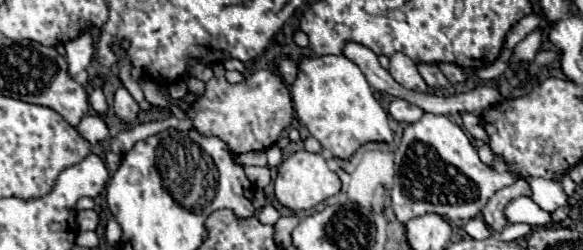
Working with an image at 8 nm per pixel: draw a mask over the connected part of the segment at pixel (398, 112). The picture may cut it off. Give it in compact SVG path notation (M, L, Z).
M394 99L390 103L390 107L388 107L388 113L400 123L414 123L424 115L422 109L418 109L416 105L412 105L412 103L404 101L404 99Z

